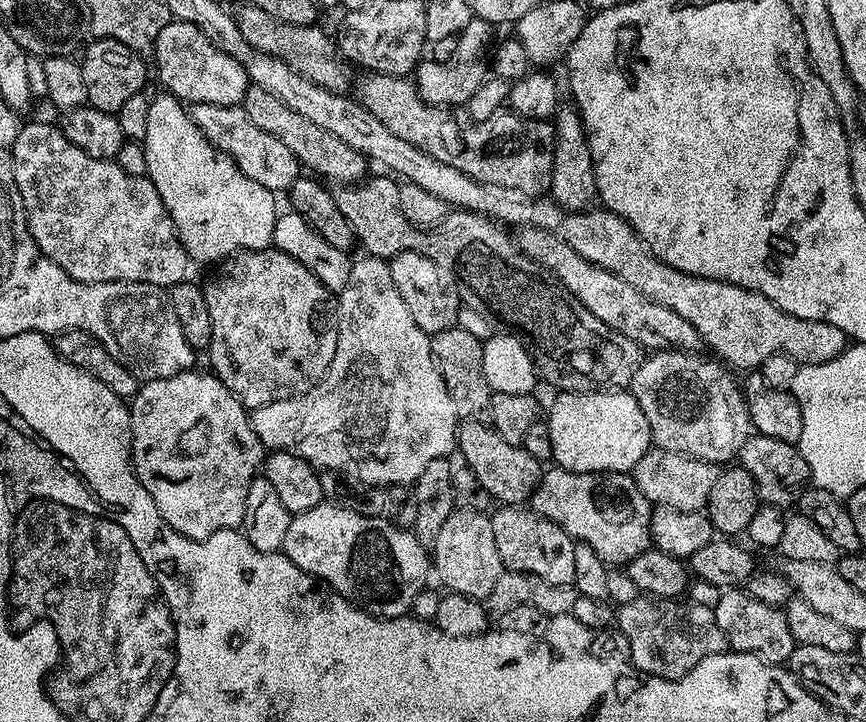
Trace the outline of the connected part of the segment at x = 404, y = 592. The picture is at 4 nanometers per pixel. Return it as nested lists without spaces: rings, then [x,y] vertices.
[[[322,502],[310,510],[295,513],[286,529],[282,551],[294,566],[298,566],[298,570],[315,576],[371,616],[391,618],[405,615],[411,609],[415,595],[426,588],[423,580],[430,576],[430,552],[421,544],[415,531],[394,526],[380,514],[358,514],[339,502]]]

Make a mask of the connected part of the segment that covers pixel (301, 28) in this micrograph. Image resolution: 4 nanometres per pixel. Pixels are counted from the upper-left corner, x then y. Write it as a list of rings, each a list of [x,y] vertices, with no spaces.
[[[244,2],[234,8],[234,15],[238,22],[238,30],[242,30],[242,36],[246,38],[246,42],[250,42],[256,50],[262,50],[274,58],[282,58],[286,66],[298,70],[298,74],[310,78],[310,82],[318,82],[318,86],[326,90],[343,94],[349,91],[349,65],[342,59],[337,41],[333,37],[331,40],[320,26],[282,22],[266,14],[266,10],[261,10],[251,2]]]

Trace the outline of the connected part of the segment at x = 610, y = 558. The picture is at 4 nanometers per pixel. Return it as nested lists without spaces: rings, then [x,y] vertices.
[[[549,467],[531,496],[530,507],[562,526],[573,540],[590,545],[608,566],[627,566],[652,544],[648,524],[654,506],[627,472],[571,472]]]

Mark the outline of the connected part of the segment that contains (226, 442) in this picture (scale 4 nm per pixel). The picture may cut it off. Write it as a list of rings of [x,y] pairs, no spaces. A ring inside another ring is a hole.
[[[189,370],[179,372],[170,378],[158,378],[141,383],[137,387],[135,396],[130,400],[130,415],[132,417],[132,467],[136,470],[136,477],[142,482],[146,494],[154,498],[154,506],[158,506],[158,514],[178,534],[191,540],[205,540],[210,534],[221,532],[227,528],[239,529],[244,523],[246,514],[246,494],[250,490],[250,482],[261,471],[262,461],[266,449],[261,444],[258,434],[254,434],[249,409],[240,403],[240,399],[225,386],[211,371],[196,372]]]

